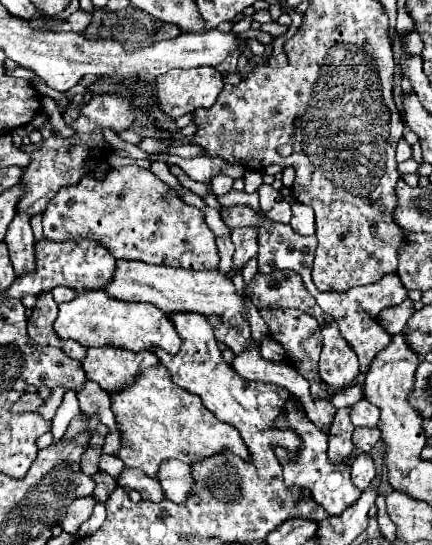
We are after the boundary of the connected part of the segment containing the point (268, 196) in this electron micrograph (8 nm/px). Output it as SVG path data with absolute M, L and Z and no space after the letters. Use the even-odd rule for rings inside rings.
M265 185L259 189L259 203L263 211L269 211L277 201L281 201L281 193L275 191L271 185Z

